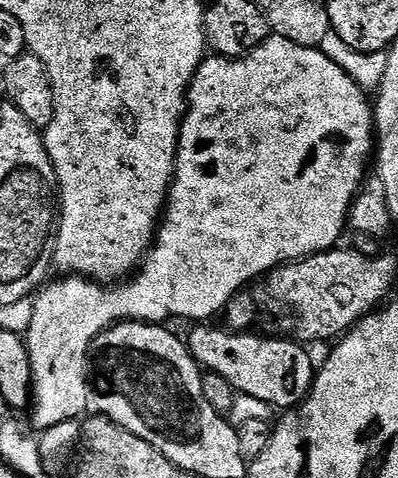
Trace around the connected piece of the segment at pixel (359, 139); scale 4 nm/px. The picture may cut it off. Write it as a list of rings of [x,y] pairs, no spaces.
[[[273,34],[265,43],[258,45],[258,49],[242,56],[241,59],[205,58],[196,70],[192,84],[188,87],[188,110],[184,112],[184,119],[180,123],[176,175],[172,178],[172,190],[168,192],[166,210],[156,232],[152,249],[148,252],[139,271],[131,278],[131,281],[124,281],[119,285],[105,285],[83,277],[60,277],[57,278],[57,283],[49,282],[35,296],[32,320],[26,324],[26,331],[28,331],[26,342],[30,365],[32,366],[32,397],[34,400],[34,406],[31,408],[31,411],[33,410],[33,425],[31,424],[31,426],[37,427],[36,429],[43,432],[54,425],[62,425],[62,421],[80,419],[85,414],[83,411],[90,407],[90,352],[92,342],[116,323],[135,321],[164,325],[169,322],[167,319],[211,320],[208,318],[218,314],[219,311],[221,314],[227,308],[228,302],[247,288],[244,286],[251,279],[256,279],[259,275],[261,277],[267,276],[276,268],[292,262],[293,259],[304,259],[308,255],[316,255],[320,251],[333,250],[339,244],[336,242],[339,241],[344,227],[346,231],[349,226],[352,203],[360,194],[366,182],[366,176],[369,174],[367,171],[370,171],[370,164],[374,159],[375,135],[374,103],[369,92],[360,87],[354,77],[346,69],[335,64],[320,47],[294,45],[294,41],[286,41]]]

